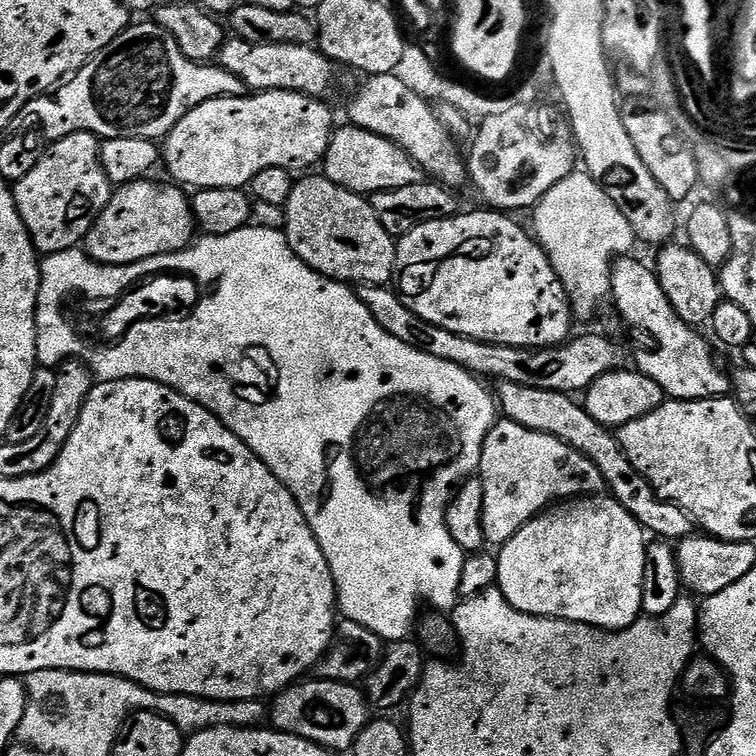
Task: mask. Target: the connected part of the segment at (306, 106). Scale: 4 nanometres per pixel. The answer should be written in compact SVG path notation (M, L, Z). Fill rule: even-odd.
M274 90L256 92L243 96L219 96L216 100L202 102L194 110L184 113L168 135L162 140L162 164L168 167L175 183L192 190L202 188L242 188L261 170L278 166L289 170L304 168L307 164L319 165L324 159L324 151L332 141L334 123L332 112L324 105L323 99L303 96L301 92Z

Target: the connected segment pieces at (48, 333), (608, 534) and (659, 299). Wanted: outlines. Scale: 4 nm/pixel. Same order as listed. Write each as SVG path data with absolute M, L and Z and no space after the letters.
M245 226L234 230L234 234L205 235L200 239L180 252L133 264L99 264L79 247L45 255L40 265L40 293L36 303L37 361L44 366L59 366L77 360L100 382L156 380L210 410L286 485L300 504L336 583L339 615L350 622L358 622L358 626L366 626L366 630L374 630L385 642L409 639L411 632L408 631L417 627L422 612L420 603L429 604L427 607L432 610L451 610L461 599L460 579L466 554L458 542L454 542L446 526L446 514L457 489L479 473L486 434L498 419L498 404L493 393L489 389L487 392L480 385L483 383L462 366L434 358L434 354L398 342L394 334L386 334L374 314L366 310L359 295L349 285L306 266L306 262L294 254L281 229Z
M608 494L569 498L535 516L514 538L499 545L496 584L514 606L531 616L588 624L605 632L620 632L642 616L642 578L646 570L646 532L625 508Z
M620 258L612 265L612 294L620 316L632 328L656 343L656 349L644 356L638 364L639 371L654 378L662 386L665 397L674 400L715 400L724 398L733 391L734 384L720 369L712 348L699 336L697 329L688 324L670 306L666 290L662 290L655 271L640 260Z

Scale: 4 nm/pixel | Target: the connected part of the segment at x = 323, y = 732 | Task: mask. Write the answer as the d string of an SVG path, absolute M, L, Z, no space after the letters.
M304 678L291 684L271 701L270 724L275 731L289 732L298 738L306 738L318 746L329 748L333 754L340 754L340 752L347 753L351 749L352 743L358 738L358 734L367 726L370 719L368 711L370 711L368 697L356 684L319 678Z

